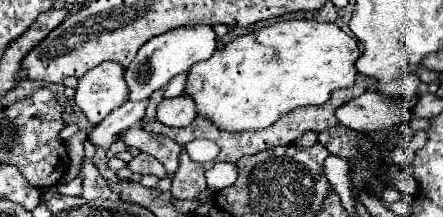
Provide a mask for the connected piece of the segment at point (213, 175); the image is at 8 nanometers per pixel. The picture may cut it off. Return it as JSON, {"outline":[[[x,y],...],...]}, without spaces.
{"outline":[[[215,163],[207,171],[207,187],[215,193],[225,187],[231,187],[235,181],[237,181],[237,165],[235,163]]]}

